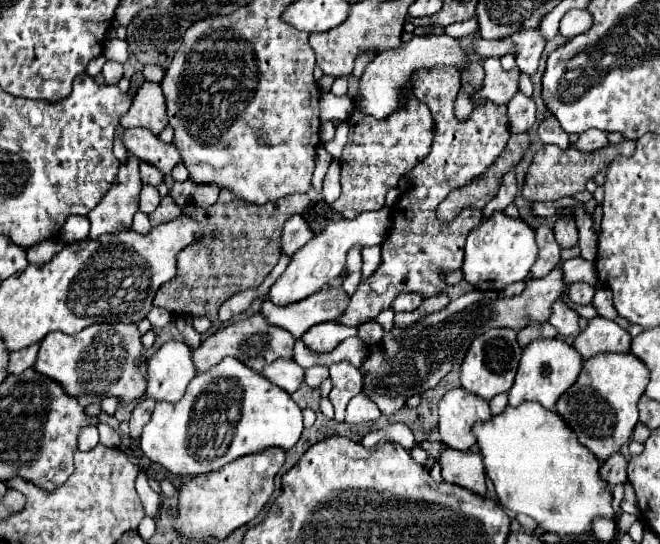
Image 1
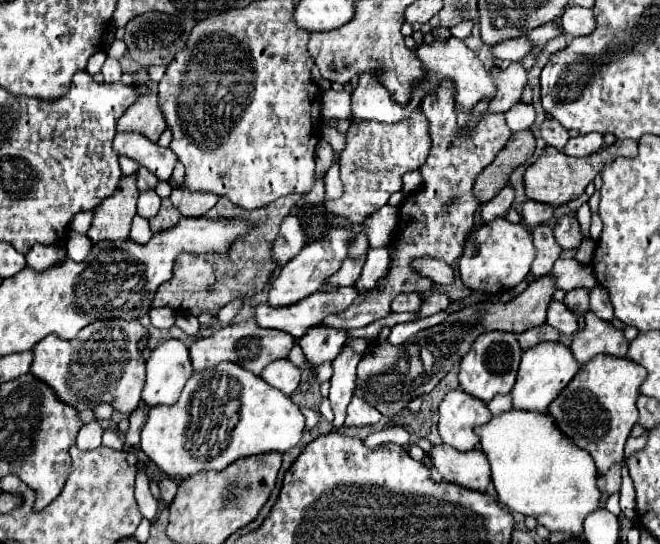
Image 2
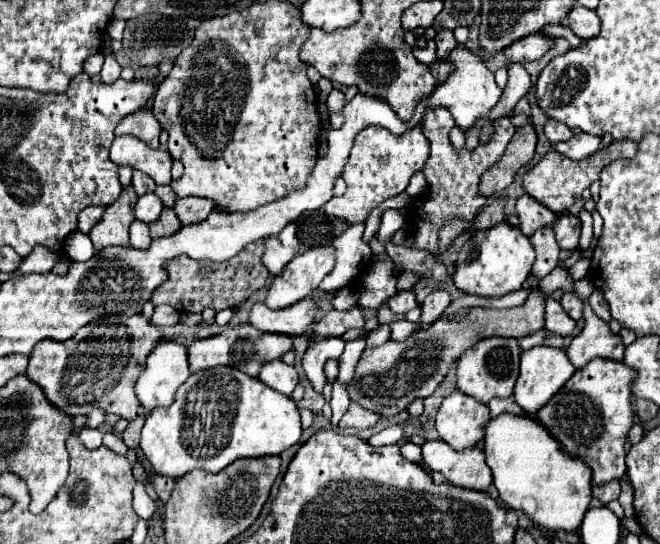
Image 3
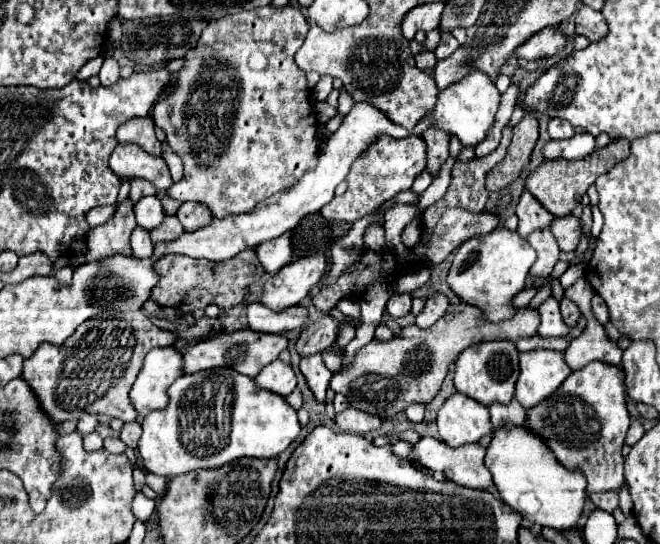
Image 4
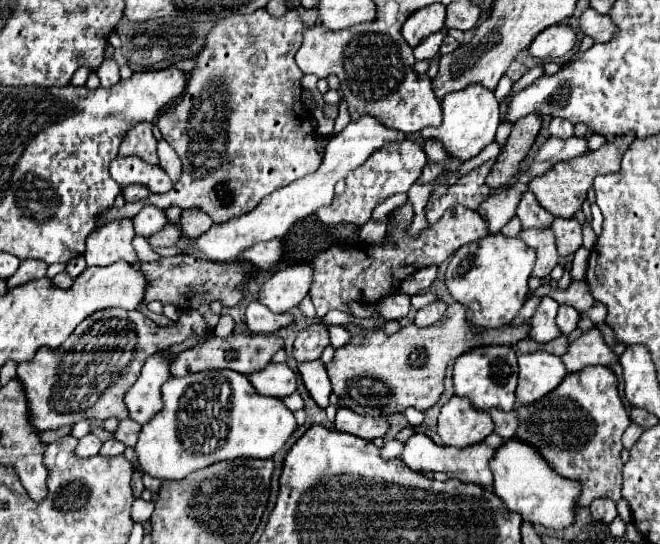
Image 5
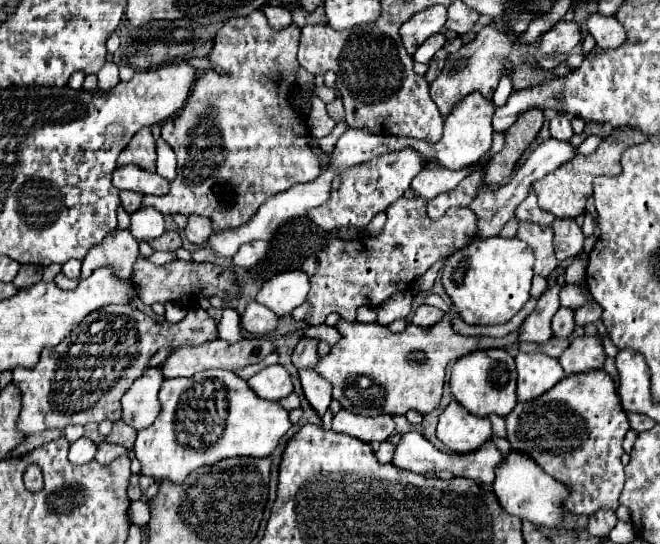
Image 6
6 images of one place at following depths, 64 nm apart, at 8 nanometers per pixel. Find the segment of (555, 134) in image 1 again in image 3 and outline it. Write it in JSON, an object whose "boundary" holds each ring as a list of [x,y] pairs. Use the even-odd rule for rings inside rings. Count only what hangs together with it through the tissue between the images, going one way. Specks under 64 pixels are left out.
{"boundary":[[[548,120],[544,132],[546,132],[546,136],[548,136],[548,140],[550,140],[552,144],[564,142],[564,140],[572,138],[572,134],[574,134],[566,124],[562,124],[562,122],[558,122],[558,120]]]}

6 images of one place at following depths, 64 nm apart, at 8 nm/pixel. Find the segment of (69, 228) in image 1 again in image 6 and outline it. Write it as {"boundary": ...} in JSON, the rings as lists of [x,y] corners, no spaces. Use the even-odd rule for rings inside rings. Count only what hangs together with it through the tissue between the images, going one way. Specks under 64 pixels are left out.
{"boundary":[[[256,10],[256,12],[250,12],[248,16],[244,18],[230,18],[222,30],[216,34],[216,40],[214,40],[214,48],[212,48],[212,54],[210,54],[210,62],[220,66],[222,70],[228,70],[228,76],[222,76],[214,70],[206,70],[194,84],[194,90],[192,90],[192,96],[188,98],[188,104],[182,108],[180,116],[176,116],[174,120],[168,120],[162,124],[162,138],[172,146],[172,150],[176,152],[176,158],[178,158],[178,168],[176,168],[176,180],[170,182],[170,192],[168,196],[146,196],[144,198],[144,204],[146,206],[154,206],[158,212],[162,212],[164,216],[166,214],[184,214],[184,216],[190,216],[190,214],[196,214],[196,216],[206,216],[210,218],[212,222],[212,228],[214,232],[220,232],[220,230],[232,230],[234,226],[238,224],[244,224],[252,218],[252,214],[256,212],[256,208],[260,208],[260,204],[264,204],[264,200],[272,198],[272,194],[278,194],[278,192],[284,192],[296,184],[304,184],[304,182],[312,182],[316,178],[316,174],[320,174],[320,162],[314,154],[314,150],[310,148],[310,134],[308,134],[308,128],[302,120],[302,116],[292,108],[290,104],[290,96],[292,96],[292,86],[296,84],[296,68],[298,68],[298,60],[296,60],[296,52],[298,52],[298,38],[300,38],[300,28],[298,26],[288,26],[286,30],[280,30],[280,32],[274,32],[268,22],[266,22],[266,16]]]}

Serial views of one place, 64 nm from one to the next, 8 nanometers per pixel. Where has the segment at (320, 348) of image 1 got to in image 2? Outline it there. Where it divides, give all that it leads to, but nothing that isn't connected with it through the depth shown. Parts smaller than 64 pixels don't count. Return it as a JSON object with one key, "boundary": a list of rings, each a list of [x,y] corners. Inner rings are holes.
{"boundary":[[[314,326],[308,330],[304,338],[300,338],[300,346],[312,370],[326,360],[334,360],[342,352],[344,344],[346,344],[346,332],[324,326]]]}

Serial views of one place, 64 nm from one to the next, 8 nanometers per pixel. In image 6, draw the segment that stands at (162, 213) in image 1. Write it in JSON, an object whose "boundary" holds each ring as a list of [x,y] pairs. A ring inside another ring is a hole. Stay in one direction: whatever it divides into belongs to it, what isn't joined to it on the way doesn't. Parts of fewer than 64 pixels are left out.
{"boundary":[[[170,230],[170,232],[164,232],[160,238],[148,242],[148,244],[150,244],[154,250],[178,250],[180,244],[182,244],[182,240],[180,240],[180,234],[178,234],[178,232]]]}

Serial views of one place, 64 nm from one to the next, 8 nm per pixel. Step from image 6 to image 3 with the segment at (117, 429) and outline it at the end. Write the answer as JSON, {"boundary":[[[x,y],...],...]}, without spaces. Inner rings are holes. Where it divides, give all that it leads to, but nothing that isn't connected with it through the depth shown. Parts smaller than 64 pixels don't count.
{"boundary":[[[138,416],[134,422],[128,424],[128,428],[122,434],[122,440],[128,448],[138,448],[140,442],[140,432],[142,432],[142,424],[144,424],[144,416]]]}

